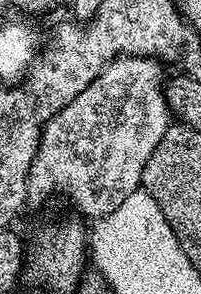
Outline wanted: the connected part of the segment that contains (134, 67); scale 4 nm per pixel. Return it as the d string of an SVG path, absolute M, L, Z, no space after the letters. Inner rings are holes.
M117 56L82 94L78 94L78 98L45 122L36 157L28 171L26 200L29 205L44 204L55 192L61 192L81 212L81 217L103 218L118 210L130 194L137 192L144 178L146 162L150 154L154 154L154 146L162 142L162 134L166 134L170 123L163 67L165 65L159 59L149 56Z

